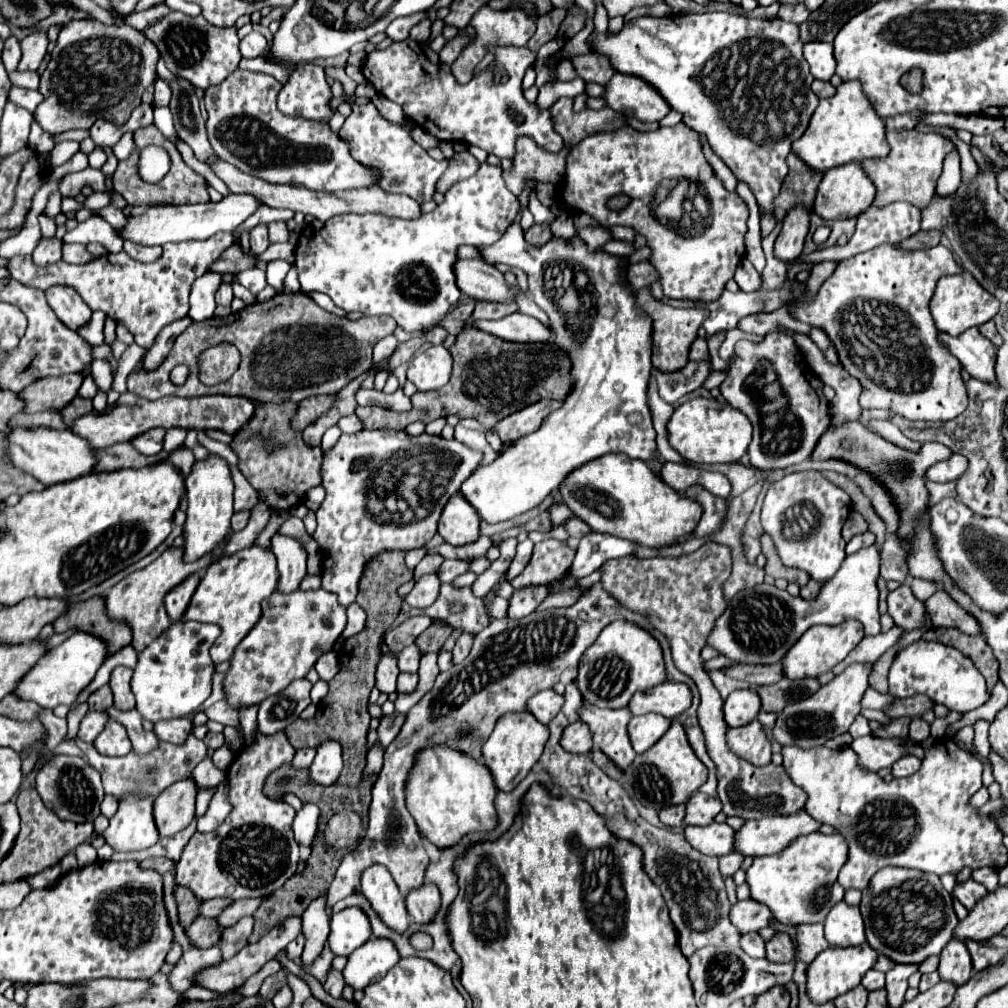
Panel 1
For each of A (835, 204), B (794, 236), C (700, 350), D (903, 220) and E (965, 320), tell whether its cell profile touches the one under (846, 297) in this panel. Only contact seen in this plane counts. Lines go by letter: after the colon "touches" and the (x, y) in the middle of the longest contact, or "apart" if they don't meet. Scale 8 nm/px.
A: apart
B: apart
C: apart
D: touches (867, 250)
E: touches (931, 297)

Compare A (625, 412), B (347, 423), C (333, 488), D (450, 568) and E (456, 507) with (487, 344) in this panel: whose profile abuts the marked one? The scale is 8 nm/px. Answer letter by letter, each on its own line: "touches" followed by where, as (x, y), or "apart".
A: touches (570, 366)
B: touches (359, 420)
C: touches (383, 428)
D: apart
E: apart

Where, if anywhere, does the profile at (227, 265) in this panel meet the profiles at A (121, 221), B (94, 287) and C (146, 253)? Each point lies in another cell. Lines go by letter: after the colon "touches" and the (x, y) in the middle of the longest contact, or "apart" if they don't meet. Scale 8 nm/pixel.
A: apart
B: touches (220, 256)
C: apart

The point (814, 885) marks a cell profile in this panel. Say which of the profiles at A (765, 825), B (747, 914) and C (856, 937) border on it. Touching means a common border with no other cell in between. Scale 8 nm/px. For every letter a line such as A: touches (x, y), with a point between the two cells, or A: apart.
A: touches (788, 846)
B: touches (764, 904)
C: touches (831, 909)

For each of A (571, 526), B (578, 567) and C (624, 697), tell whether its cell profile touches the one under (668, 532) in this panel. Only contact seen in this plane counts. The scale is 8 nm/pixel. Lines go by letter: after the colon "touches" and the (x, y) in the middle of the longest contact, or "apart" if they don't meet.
A: touches (584, 521)
B: touches (616, 536)
C: apart

